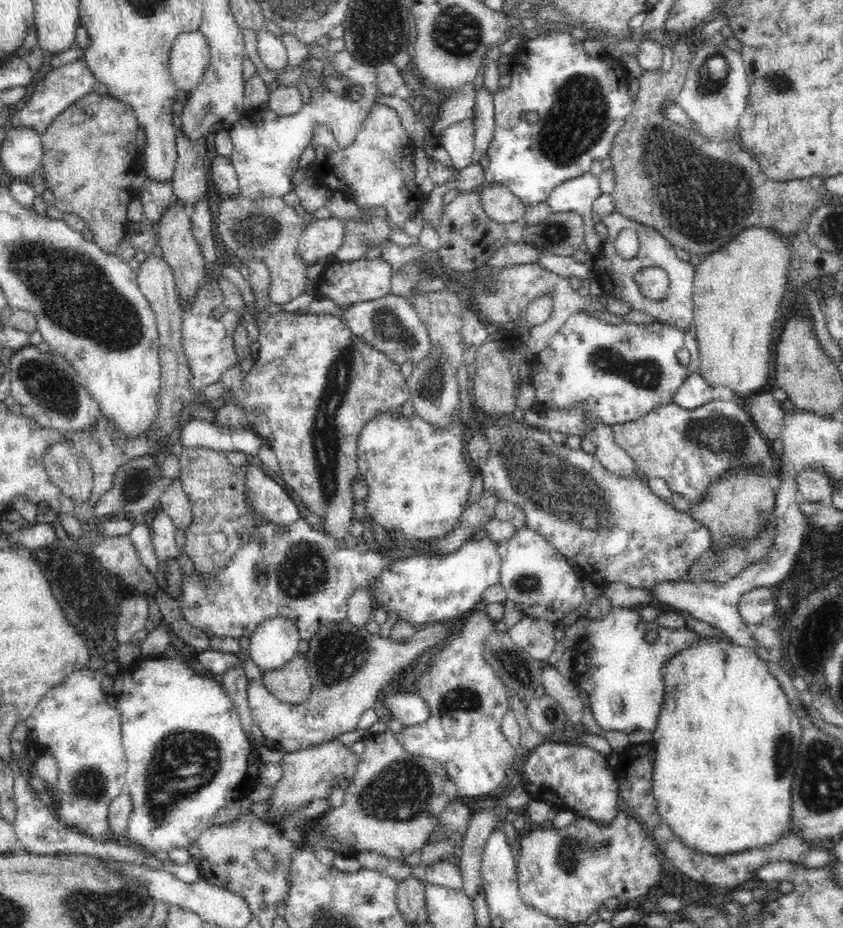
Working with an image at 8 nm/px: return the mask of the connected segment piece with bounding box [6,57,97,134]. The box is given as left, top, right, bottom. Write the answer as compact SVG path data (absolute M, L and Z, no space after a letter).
M83 57L74 60L72 64L65 64L56 68L56 70L50 70L44 76L44 80L40 84L36 84L36 90L34 90L34 94L30 96L30 100L26 102L25 106L10 116L6 127L30 127L42 134L46 127L51 125L55 116L66 110L72 103L86 97L86 94L93 93L96 82L95 75L89 69Z

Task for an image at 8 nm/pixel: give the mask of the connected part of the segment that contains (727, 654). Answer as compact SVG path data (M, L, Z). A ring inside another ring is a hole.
M718 636L702 637L701 641L694 641L688 649L673 654L668 665L661 670L665 681L665 696L658 716L657 728L652 732L651 744L655 752L653 762L652 792L658 814L674 831L674 834L686 846L699 853L714 855L731 855L761 846L773 845L780 837L792 831L792 802L791 790L793 778L798 766L798 755L802 740L802 726L800 718L795 714L795 708L782 691L776 677L774 677L765 663L752 649L735 645Z

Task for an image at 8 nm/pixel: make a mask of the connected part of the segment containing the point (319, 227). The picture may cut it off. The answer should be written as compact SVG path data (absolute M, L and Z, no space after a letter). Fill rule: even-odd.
M314 218L308 226L304 226L302 236L298 241L297 256L306 266L316 265L318 258L335 254L345 238L345 223L343 219Z

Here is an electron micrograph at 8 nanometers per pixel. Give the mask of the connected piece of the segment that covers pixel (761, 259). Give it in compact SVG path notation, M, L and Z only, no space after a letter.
M754 226L754 228L746 228L737 234L737 238L724 245L720 250L710 253L708 256L701 258L701 262L695 266L695 274L693 280L693 303L694 303L694 322L693 329L696 339L698 339L699 350L699 370L702 377L706 378L706 384L710 385L710 389L714 390L718 387L726 387L733 390L738 396L750 396L766 386L768 376L770 376L770 358L772 358L772 342L774 342L774 323L778 319L778 304L782 297L786 296L787 290L787 267L790 266L790 240L786 237L778 236L778 233L772 230L766 230Z

